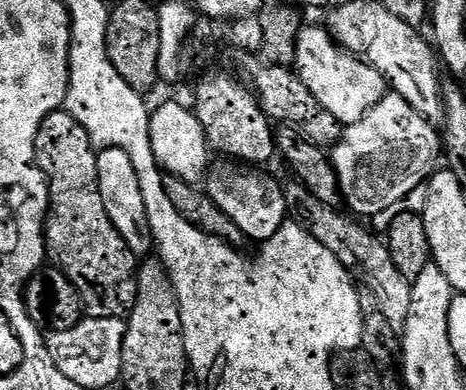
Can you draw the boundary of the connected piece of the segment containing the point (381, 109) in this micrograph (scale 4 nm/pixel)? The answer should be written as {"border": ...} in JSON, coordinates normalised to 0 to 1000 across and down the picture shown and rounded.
{"border":[[[833,238],[779,305],[749,318],[730,364],[712,379],[717,441],[725,446],[725,487],[738,521],[745,521],[740,528],[768,556],[820,551],[833,526],[850,526],[850,515],[876,505],[884,485],[908,477],[921,462],[942,426],[951,387],[942,328],[893,279],[884,279],[867,249]]]}

